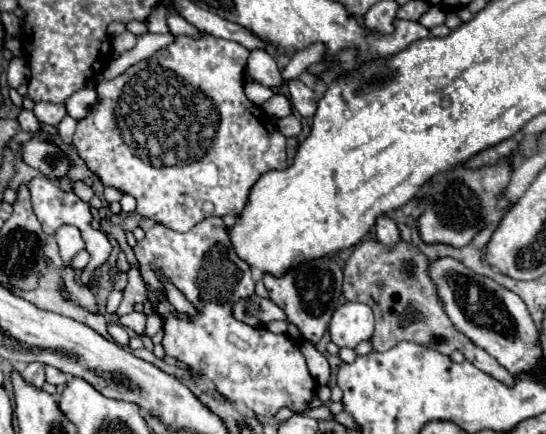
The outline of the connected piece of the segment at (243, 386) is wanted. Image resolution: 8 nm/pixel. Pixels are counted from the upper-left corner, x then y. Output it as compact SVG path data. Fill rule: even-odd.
M222 217L202 219L186 233L154 225L146 231L144 239L138 241L134 253L146 289L152 291L154 297L164 293L164 299L156 299L156 305L164 319L162 345L166 355L190 365L196 373L214 381L220 395L228 401L242 401L256 415L274 417L282 407L304 413L306 409L322 405L306 359L288 335L276 335L264 327L252 327L234 319L234 305L254 295L254 279L250 265L236 255ZM162 279L168 279L198 313L178 313L166 299Z

